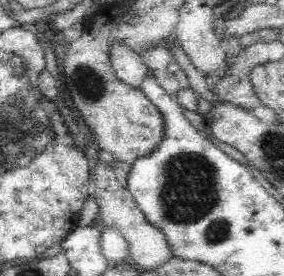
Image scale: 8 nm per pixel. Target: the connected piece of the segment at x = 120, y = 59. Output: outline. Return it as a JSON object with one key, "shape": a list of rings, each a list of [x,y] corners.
{"shape":[[[116,45],[111,49],[111,65],[123,83],[138,90],[143,84],[143,79],[150,75],[149,68],[142,60],[142,56],[123,45]]]}

